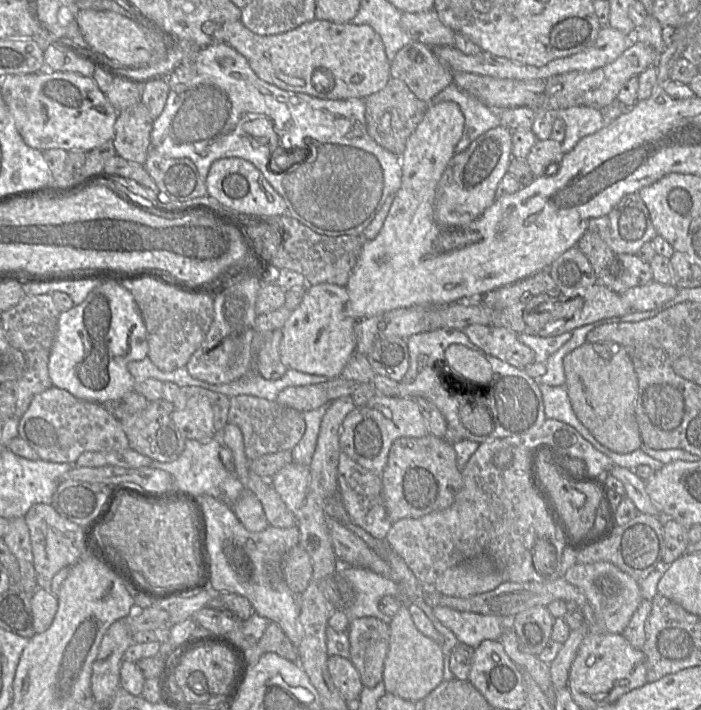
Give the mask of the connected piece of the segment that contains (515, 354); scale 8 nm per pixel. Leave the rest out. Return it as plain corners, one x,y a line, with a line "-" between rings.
473,324
463,330
468,339
485,353
517,368
534,362
534,351
503,326

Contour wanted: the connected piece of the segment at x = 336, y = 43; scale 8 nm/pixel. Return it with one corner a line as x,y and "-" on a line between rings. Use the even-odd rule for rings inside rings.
314,19
285,33
261,36
251,32
241,21
235,21
224,26
224,43
244,56
256,75
266,83
320,99
365,99
384,88
390,79
391,62
386,57
383,42
368,25

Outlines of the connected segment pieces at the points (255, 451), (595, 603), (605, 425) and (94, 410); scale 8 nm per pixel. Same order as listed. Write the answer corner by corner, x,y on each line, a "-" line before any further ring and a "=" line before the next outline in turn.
250,395
230,397
228,424
236,425
242,432
245,456
249,461
279,451
292,451
305,433
306,425
302,413
=
607,561
576,563
565,572
563,578
584,593
593,607
599,630
607,633
621,634
642,600
639,582
=
585,342
564,357
563,367
572,409
594,438
619,454
640,448
642,439
635,416
638,379
625,348
616,342
=
55,386
31,400
27,411
19,420
18,436
38,454
39,459
71,465
84,452
110,452
129,448
120,420
102,404
80,400

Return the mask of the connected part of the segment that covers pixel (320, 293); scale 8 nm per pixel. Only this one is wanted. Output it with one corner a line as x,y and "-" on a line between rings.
328,283
307,285
301,303
291,312
282,327
279,354
287,370
321,375
329,379
341,376
345,365
356,351
355,326
358,320
348,314
347,301
345,286

